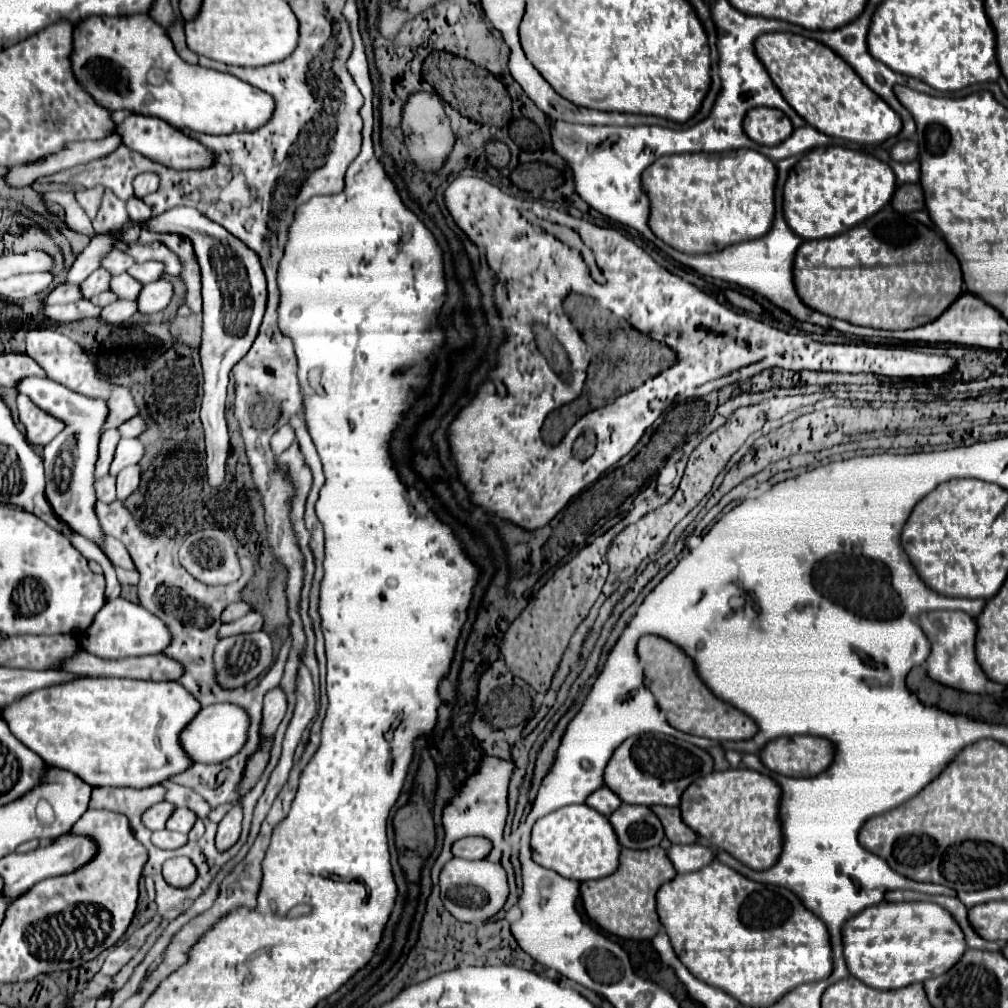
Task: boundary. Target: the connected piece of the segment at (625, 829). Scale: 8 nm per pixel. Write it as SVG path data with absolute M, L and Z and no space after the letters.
M620 805L610 815L610 823L622 847L648 849L664 839L664 827L650 807Z

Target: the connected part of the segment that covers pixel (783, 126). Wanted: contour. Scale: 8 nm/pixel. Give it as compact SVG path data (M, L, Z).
M754 107L744 117L744 131L760 145L778 145L792 135L794 127L786 113L772 107Z

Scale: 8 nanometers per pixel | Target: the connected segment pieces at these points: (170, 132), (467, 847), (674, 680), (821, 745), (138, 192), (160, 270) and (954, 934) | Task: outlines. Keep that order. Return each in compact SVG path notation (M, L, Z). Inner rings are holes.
M130 115L124 123L116 127L116 133L122 135L124 145L146 155L148 159L154 159L156 163L162 163L164 167L174 167L176 171L198 171L202 167L214 167L214 151L208 151L208 147L202 145L198 139L184 135L180 129L166 123L164 119L150 115Z
M464 837L452 847L454 857L462 857L462 859L486 859L490 851L492 851L490 839L482 839L482 837Z
M644 635L638 641L638 655L644 665L646 685L656 695L660 709L664 711L666 721L672 727L698 737L724 737L716 741L752 739L758 733L754 719L750 719L740 709L728 705L726 701L718 699L700 679L694 661L672 641L656 635Z
M800 735L780 737L770 741L760 759L768 769L788 777L814 777L830 767L834 761L834 743L824 737Z
M142 173L134 179L134 195L136 197L146 197L158 189L158 175L154 173Z
M148 261L148 263L136 263L128 269L128 273L138 279L140 283L150 283L150 281L158 281L164 275L164 263L158 261Z
M880 903L844 925L844 957L850 973L868 987L890 991L942 975L966 953L962 927L934 903Z

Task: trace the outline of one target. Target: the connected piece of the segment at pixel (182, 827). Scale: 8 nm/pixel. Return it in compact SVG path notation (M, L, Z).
M178 807L178 809L172 813L172 817L168 819L166 829L178 831L178 833L186 833L186 835L188 835L190 829L194 827L194 823L196 823L196 813L190 811L190 809Z

